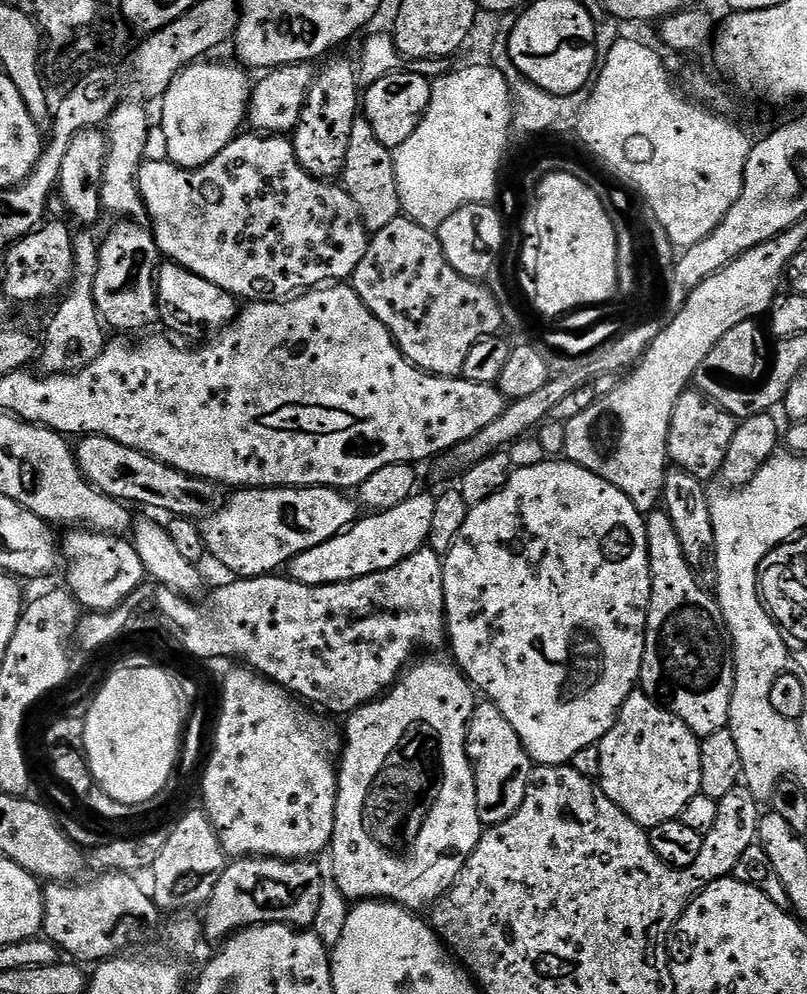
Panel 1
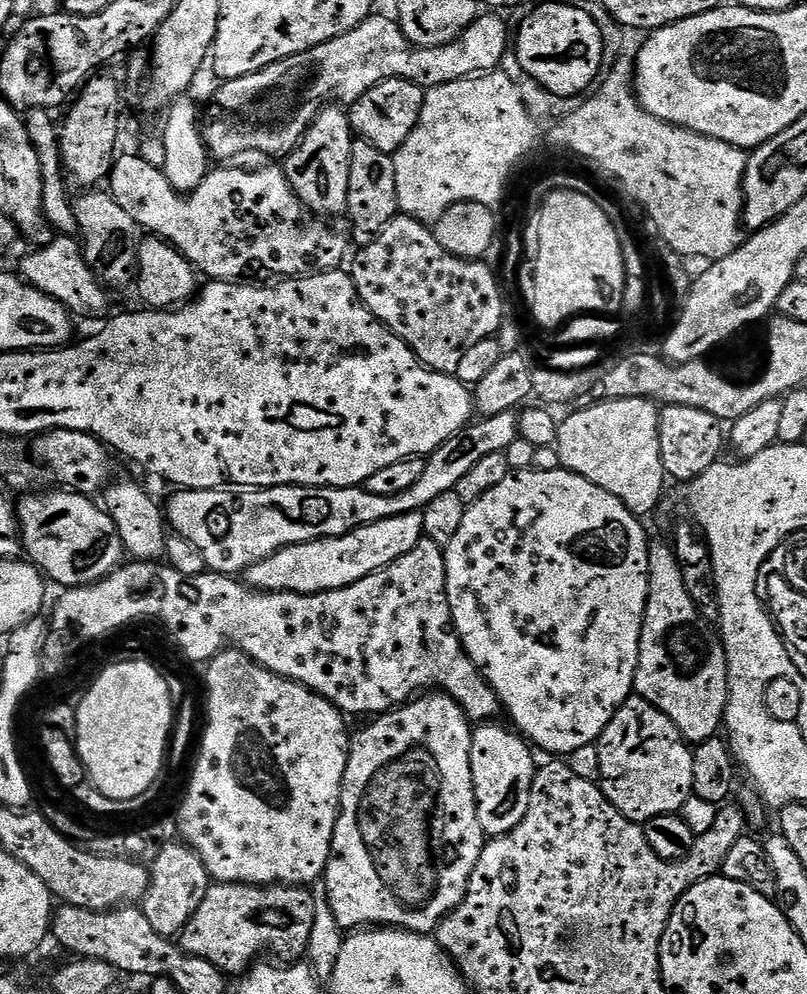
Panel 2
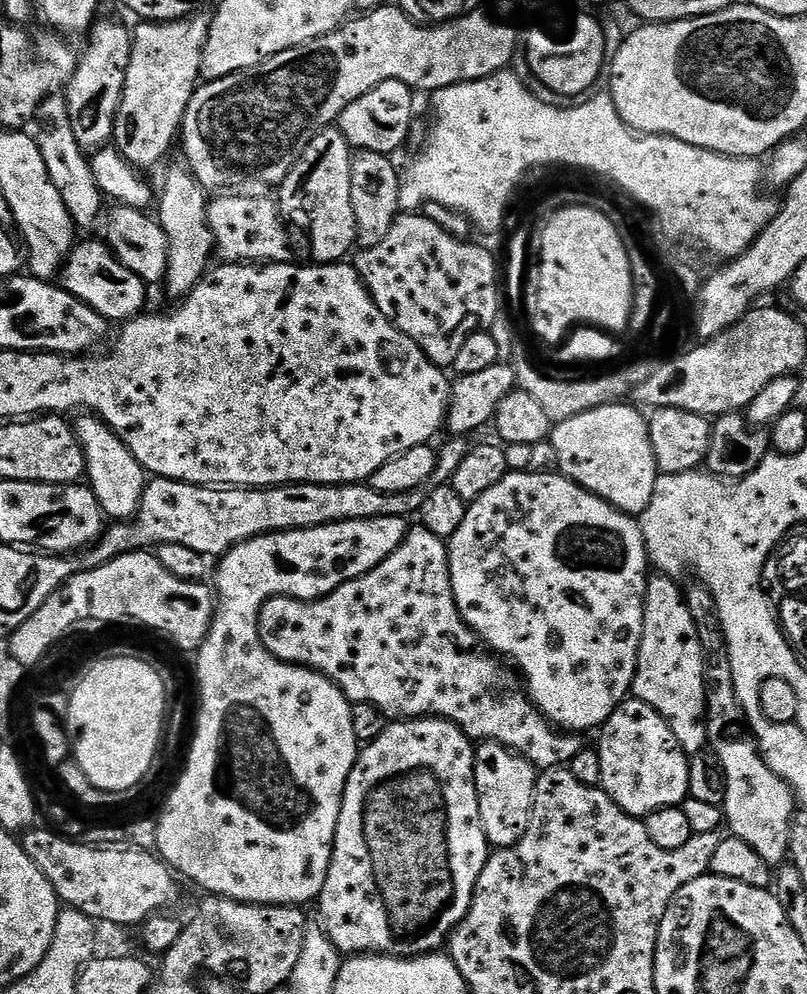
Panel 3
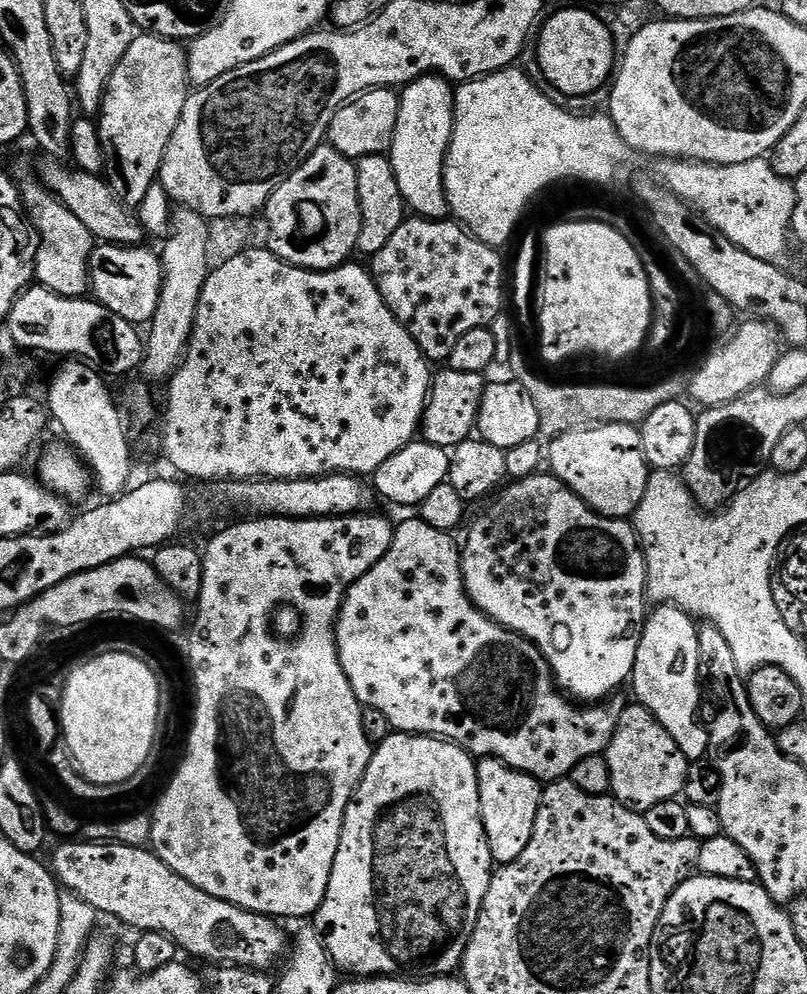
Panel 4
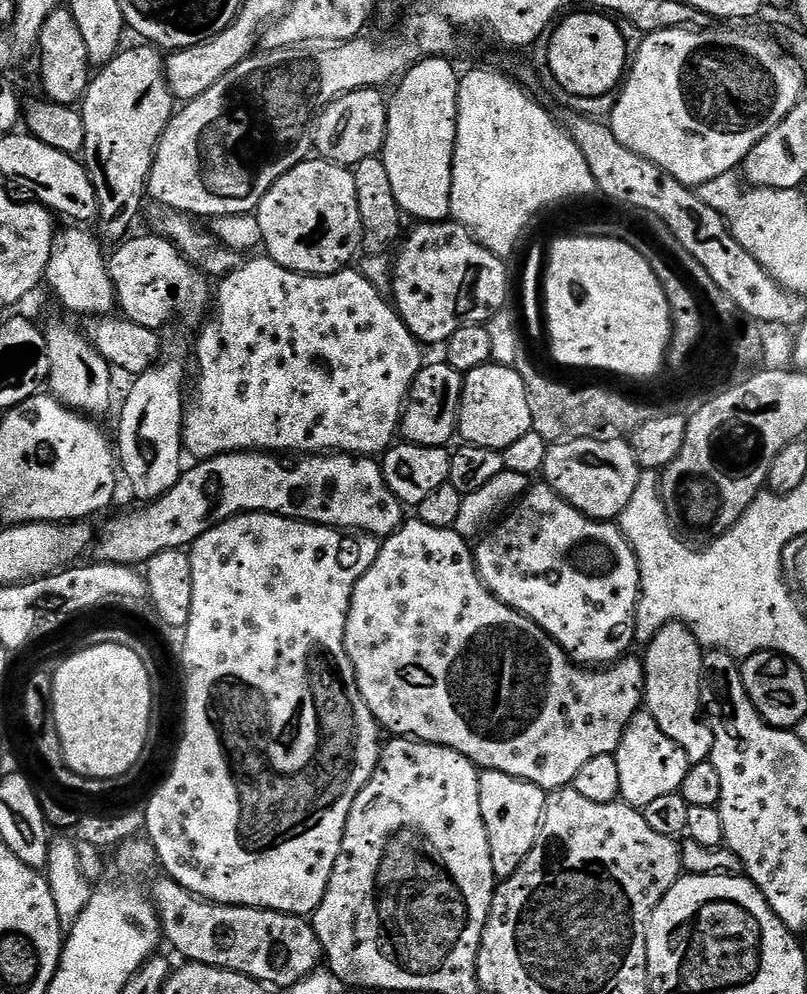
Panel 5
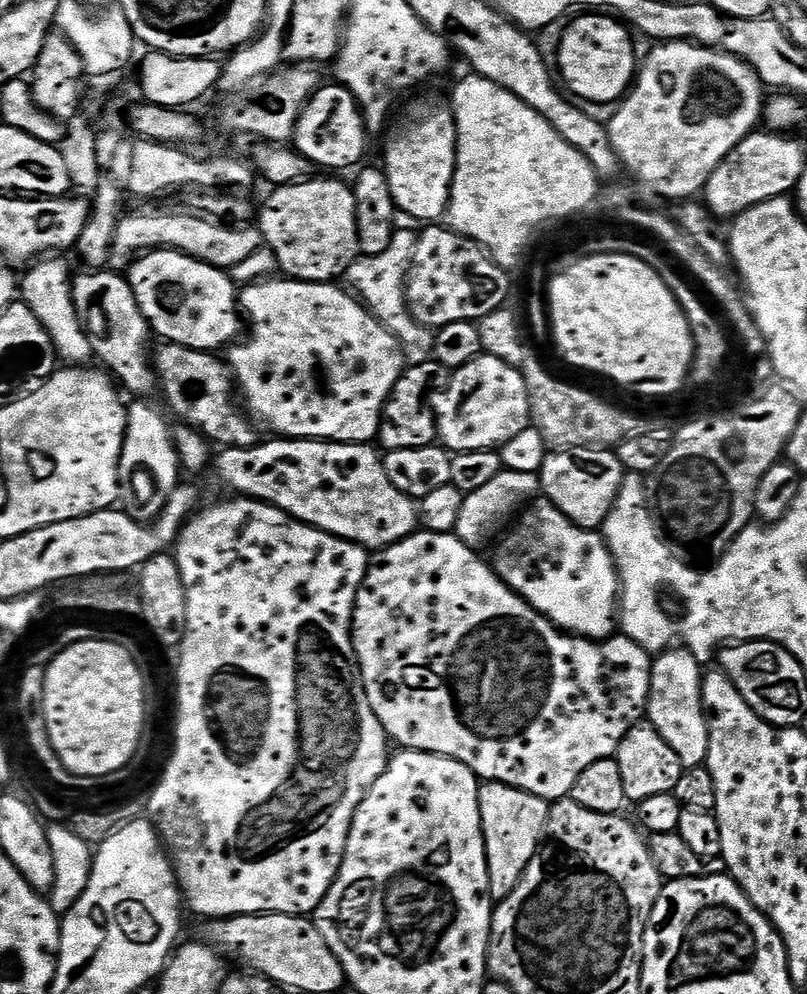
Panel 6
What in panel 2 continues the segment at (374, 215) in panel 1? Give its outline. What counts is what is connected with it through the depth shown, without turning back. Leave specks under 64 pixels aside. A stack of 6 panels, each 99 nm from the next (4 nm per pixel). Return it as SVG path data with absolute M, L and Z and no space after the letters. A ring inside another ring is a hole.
M353 139L346 216L352 219L350 236L355 243L357 240L357 245L363 246L376 239L398 214L398 181L395 174L394 162L389 153L378 150L378 146L365 140Z

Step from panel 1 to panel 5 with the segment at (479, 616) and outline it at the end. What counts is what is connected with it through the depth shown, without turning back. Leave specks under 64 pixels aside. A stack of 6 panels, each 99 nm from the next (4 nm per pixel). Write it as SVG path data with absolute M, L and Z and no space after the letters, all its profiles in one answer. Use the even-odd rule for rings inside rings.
M543 482L537 484L537 488L536 485L529 487L491 531L479 537L480 545L474 548L476 572L480 575L480 581L502 603L526 614L526 618L542 626L542 630L546 630L546 634L550 634L550 638L562 646L571 660L581 666L613 664L631 649L628 647L636 640L640 567L634 550L615 523L584 516L566 503L553 488Z

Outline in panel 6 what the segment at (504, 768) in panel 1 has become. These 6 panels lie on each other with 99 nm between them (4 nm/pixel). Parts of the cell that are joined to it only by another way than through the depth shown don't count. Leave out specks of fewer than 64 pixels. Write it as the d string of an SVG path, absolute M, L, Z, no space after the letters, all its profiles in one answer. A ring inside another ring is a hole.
M484 782L480 785L478 798L484 845L486 846L486 866L490 874L490 890L493 901L499 902L511 894L514 886L526 874L530 858L539 850L545 837L544 827L548 821L549 801L538 798L514 786Z

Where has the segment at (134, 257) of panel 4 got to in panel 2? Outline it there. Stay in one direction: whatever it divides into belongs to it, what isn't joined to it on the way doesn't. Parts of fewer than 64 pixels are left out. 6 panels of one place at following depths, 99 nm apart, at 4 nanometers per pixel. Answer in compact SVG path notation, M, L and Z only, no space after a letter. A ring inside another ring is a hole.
M60 234L55 238L41 243L37 252L32 252L25 258L22 269L24 279L50 298L65 304L73 313L79 314L83 308L88 312L106 311L109 293L102 287L96 272L85 260L81 245L71 236Z

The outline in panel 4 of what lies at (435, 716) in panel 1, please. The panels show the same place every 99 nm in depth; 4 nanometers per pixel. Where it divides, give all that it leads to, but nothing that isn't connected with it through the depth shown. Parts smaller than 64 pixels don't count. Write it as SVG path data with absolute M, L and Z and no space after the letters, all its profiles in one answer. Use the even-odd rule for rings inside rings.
M398 731L388 735L392 736L375 745L370 762L366 766L366 774L360 779L360 785L356 787L352 800L346 806L338 854L334 858L330 874L330 886L326 886L326 898L316 911L314 927L326 946L326 954L330 954L332 965L341 973L349 972L349 977L408 978L413 974L420 978L452 976L459 969L466 954L470 934L474 934L474 926L478 922L478 914L482 910L482 902L486 898L486 890L490 886L494 871L494 861L490 854L490 846L486 842L486 830L480 813L477 761L465 748L438 736L421 736Z

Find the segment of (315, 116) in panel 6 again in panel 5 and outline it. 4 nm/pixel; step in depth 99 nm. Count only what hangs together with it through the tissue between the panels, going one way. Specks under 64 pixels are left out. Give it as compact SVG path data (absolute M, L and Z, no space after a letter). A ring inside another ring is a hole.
M359 88L327 104L312 130L315 155L321 160L329 160L331 164L345 166L354 166L371 156L380 156L386 138L387 106L385 93L379 88Z

